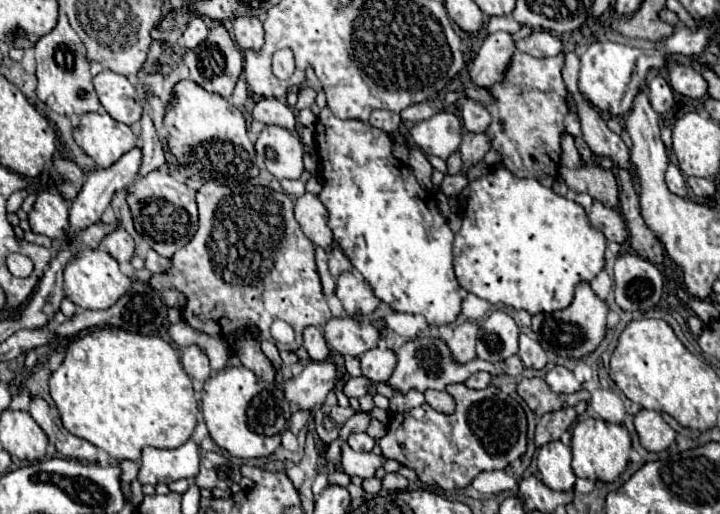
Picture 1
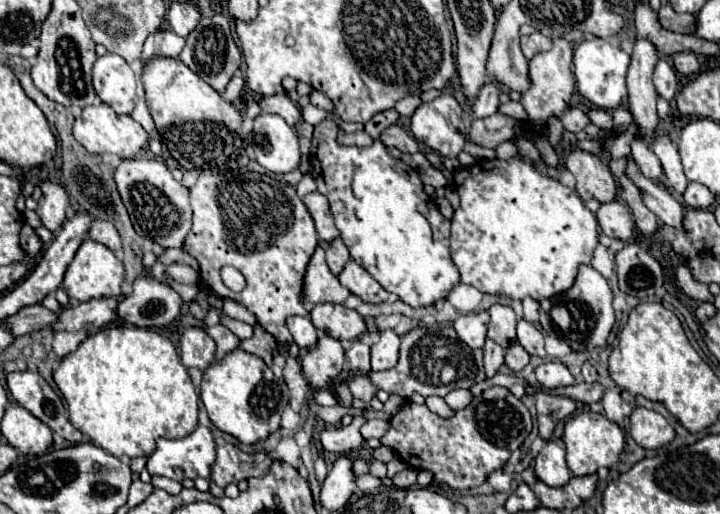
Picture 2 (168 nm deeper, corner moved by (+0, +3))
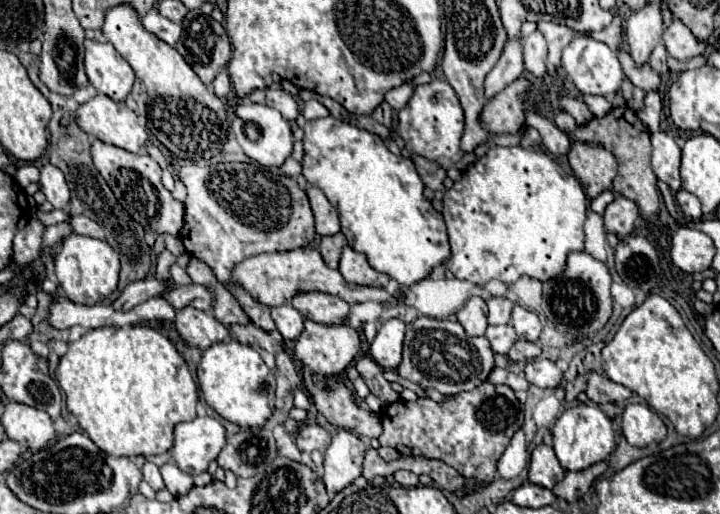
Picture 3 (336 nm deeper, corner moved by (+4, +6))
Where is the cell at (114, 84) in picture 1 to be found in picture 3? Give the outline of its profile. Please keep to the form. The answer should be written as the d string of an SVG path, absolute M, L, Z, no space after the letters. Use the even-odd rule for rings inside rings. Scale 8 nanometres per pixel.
M84 39L84 67L88 81L98 93L114 101L124 101L128 97L134 85L134 71L110 43Z

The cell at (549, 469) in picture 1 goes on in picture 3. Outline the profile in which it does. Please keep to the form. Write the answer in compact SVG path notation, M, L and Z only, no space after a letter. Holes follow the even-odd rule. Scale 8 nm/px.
M538 445L532 451L530 459L530 483L538 487L552 489L558 481L562 481L564 469L556 459L556 453L548 445Z

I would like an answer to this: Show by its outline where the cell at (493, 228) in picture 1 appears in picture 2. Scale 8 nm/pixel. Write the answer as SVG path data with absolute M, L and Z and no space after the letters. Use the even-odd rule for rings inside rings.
M514 156L512 160L482 160L476 162L470 168L460 168L454 174L454 184L456 184L456 192L460 196L460 208L454 212L452 218L452 234L450 234L450 254L452 260L460 272L460 282L470 284L474 288L478 288L484 294L504 294L512 300L524 300L526 296L534 298L534 300L544 300L550 296L556 296L558 292L566 292L566 288L570 288L570 284L574 284L574 276L578 272L580 264L590 264L592 256L594 256L594 248L598 246L598 222L594 218L594 214L584 206L582 198L568 186L562 186L558 180L552 180L550 176L540 174L526 158Z

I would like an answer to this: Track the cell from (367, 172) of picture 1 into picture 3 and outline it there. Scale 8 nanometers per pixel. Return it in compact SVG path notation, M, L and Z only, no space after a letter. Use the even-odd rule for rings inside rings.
M332 115L308 121L304 125L302 145L302 175L308 179L310 185L322 189L328 199L336 199L342 233L346 235L350 247L364 253L376 271L386 273L400 285L408 287L428 277L434 265L450 259L450 245L444 219L422 195L424 183L410 159L404 159L402 155L392 155L378 135L358 129L352 123L338 121Z

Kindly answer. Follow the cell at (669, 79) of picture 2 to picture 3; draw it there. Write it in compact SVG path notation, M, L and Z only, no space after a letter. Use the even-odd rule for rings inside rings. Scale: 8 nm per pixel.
M658 43L658 45L652 49L652 55L650 55L648 63L650 63L660 75L664 75L664 73L668 73L666 61L668 61L668 51L666 51L666 47L664 47L662 43Z

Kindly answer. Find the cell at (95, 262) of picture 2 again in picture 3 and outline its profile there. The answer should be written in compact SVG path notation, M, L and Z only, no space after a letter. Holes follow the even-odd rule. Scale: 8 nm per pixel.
M78 233L68 235L62 241L60 251L54 255L54 265L64 295L74 303L96 305L98 301L114 293L118 287L118 271L120 271L118 253L114 253L114 249L110 249L110 245L102 239L94 239Z

